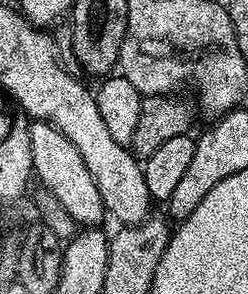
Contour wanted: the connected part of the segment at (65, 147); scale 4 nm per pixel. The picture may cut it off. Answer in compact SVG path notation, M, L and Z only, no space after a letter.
M33 121L29 127L29 134L31 135L33 172L36 180L41 180L40 188L51 191L51 195L55 195L55 199L59 199L59 203L63 203L67 215L71 215L71 219L77 222L78 226L100 226L101 220L106 220L107 217L105 204L102 196L99 195L99 187L95 187L95 179L91 175L91 171L87 171L87 163L83 163L83 155L79 155L79 151L75 151L75 143L71 143L71 139L67 139L67 135L63 135L55 127L48 125L46 121Z

